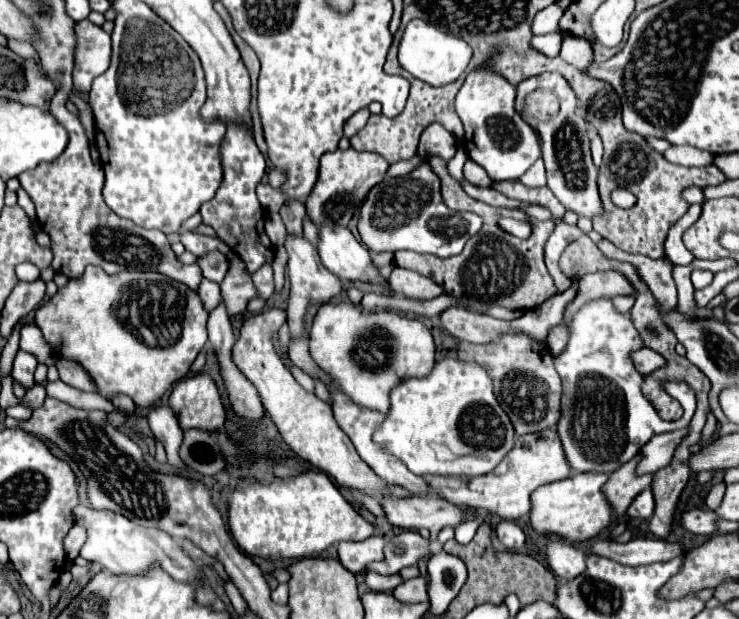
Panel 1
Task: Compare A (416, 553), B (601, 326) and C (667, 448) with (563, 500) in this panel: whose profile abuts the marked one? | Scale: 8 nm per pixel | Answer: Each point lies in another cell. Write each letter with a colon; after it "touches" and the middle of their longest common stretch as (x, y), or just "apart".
A: apart
B: touches (592, 471)
C: apart

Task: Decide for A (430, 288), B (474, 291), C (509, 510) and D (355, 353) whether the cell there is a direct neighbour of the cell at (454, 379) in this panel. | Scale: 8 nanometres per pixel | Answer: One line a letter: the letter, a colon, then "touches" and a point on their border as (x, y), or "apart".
A: apart
B: apart
C: touches (480, 475)
D: touches (406, 379)

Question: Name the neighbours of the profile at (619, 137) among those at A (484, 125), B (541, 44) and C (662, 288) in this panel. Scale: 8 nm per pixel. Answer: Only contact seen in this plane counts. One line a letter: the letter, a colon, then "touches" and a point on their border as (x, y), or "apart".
A: touches (507, 80)
B: touches (539, 51)
C: touches (624, 250)

